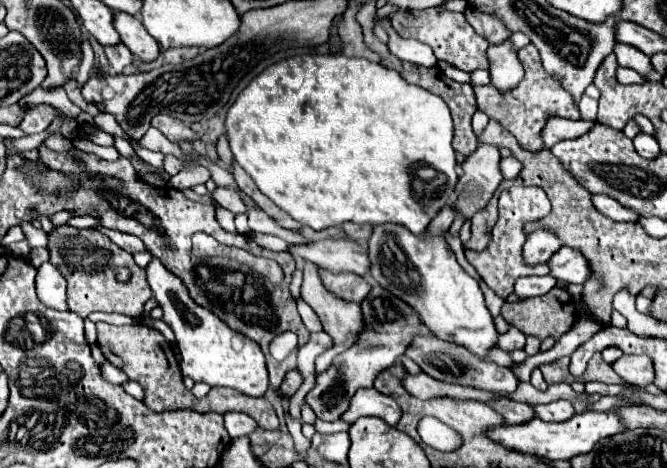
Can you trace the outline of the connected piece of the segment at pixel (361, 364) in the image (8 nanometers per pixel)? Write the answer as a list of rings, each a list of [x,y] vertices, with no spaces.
[[[371,277],[367,281],[371,283],[373,289],[361,303],[365,329],[359,335],[359,341],[351,349],[347,349],[345,353],[337,355],[333,359],[333,365],[325,373],[317,375],[315,387],[305,395],[305,403],[311,405],[315,415],[319,419],[325,419],[325,421],[339,419],[341,413],[347,411],[347,405],[349,405],[353,393],[361,387],[373,387],[373,379],[377,377],[377,373],[391,367],[395,361],[399,361],[399,357],[405,353],[405,347],[417,335],[435,337],[427,329],[427,325],[423,325],[423,321],[419,321],[419,315],[415,313],[415,309],[411,309],[407,303],[403,303],[403,299],[387,293]]]

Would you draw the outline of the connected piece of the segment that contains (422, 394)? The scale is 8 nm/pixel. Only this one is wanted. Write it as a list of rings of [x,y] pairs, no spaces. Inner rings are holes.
[[[419,373],[419,375],[407,375],[405,383],[407,391],[411,391],[411,395],[419,397],[419,399],[429,399],[429,397],[439,397],[439,395],[447,395],[447,397],[457,397],[457,399],[477,399],[477,401],[487,401],[489,397],[493,397],[487,391],[479,391],[479,389],[471,389],[471,387],[461,387],[461,385],[451,385],[451,383],[443,383],[443,381],[435,381],[433,377],[429,377],[427,373]]]

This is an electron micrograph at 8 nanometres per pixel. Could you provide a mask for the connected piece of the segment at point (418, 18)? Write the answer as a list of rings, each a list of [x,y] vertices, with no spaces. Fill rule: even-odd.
[[[431,7],[431,9],[423,9],[423,11],[393,13],[391,21],[393,21],[393,29],[401,37],[411,37],[411,39],[417,39],[417,41],[429,45],[437,59],[443,59],[467,73],[473,69],[487,69],[489,67],[487,57],[485,57],[489,43],[487,43],[487,39],[483,39],[481,35],[475,33],[475,29],[465,21],[463,13],[439,11],[439,9]]]

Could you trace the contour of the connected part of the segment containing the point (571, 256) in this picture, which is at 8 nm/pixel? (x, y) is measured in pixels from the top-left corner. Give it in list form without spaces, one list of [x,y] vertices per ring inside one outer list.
[[[561,247],[557,253],[551,255],[549,275],[567,283],[585,283],[591,277],[587,259],[573,247]]]

